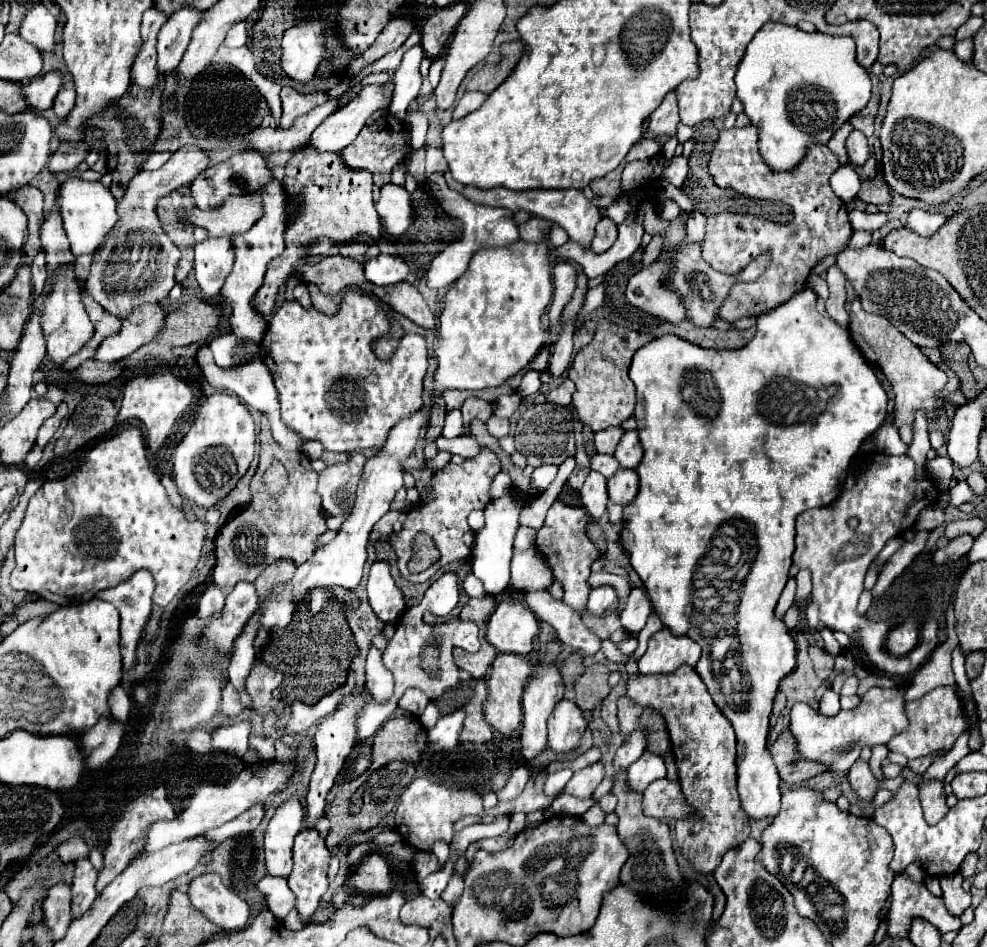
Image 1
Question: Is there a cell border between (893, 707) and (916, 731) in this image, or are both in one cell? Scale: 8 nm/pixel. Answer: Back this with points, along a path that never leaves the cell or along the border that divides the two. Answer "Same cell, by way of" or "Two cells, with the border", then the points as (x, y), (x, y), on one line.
Two cells, with the border (887, 745), (894, 735), (904, 731), (907, 727), (907, 715), (904, 711), (907, 702)

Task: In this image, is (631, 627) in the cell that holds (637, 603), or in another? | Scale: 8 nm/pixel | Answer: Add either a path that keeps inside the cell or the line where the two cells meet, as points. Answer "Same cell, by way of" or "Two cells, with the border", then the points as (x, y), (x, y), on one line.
Same cell, by way of (631, 609)

